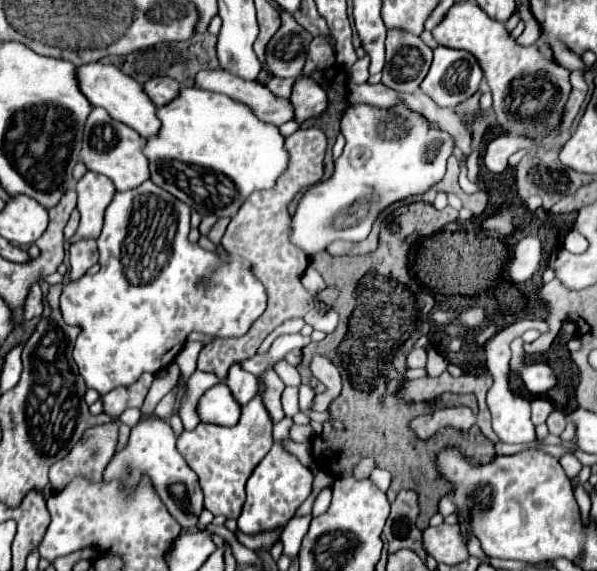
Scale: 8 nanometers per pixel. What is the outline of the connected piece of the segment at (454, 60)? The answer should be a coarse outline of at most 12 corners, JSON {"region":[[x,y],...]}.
{"region":[[437,46],[421,90],[455,108],[477,92],[471,52]]}

